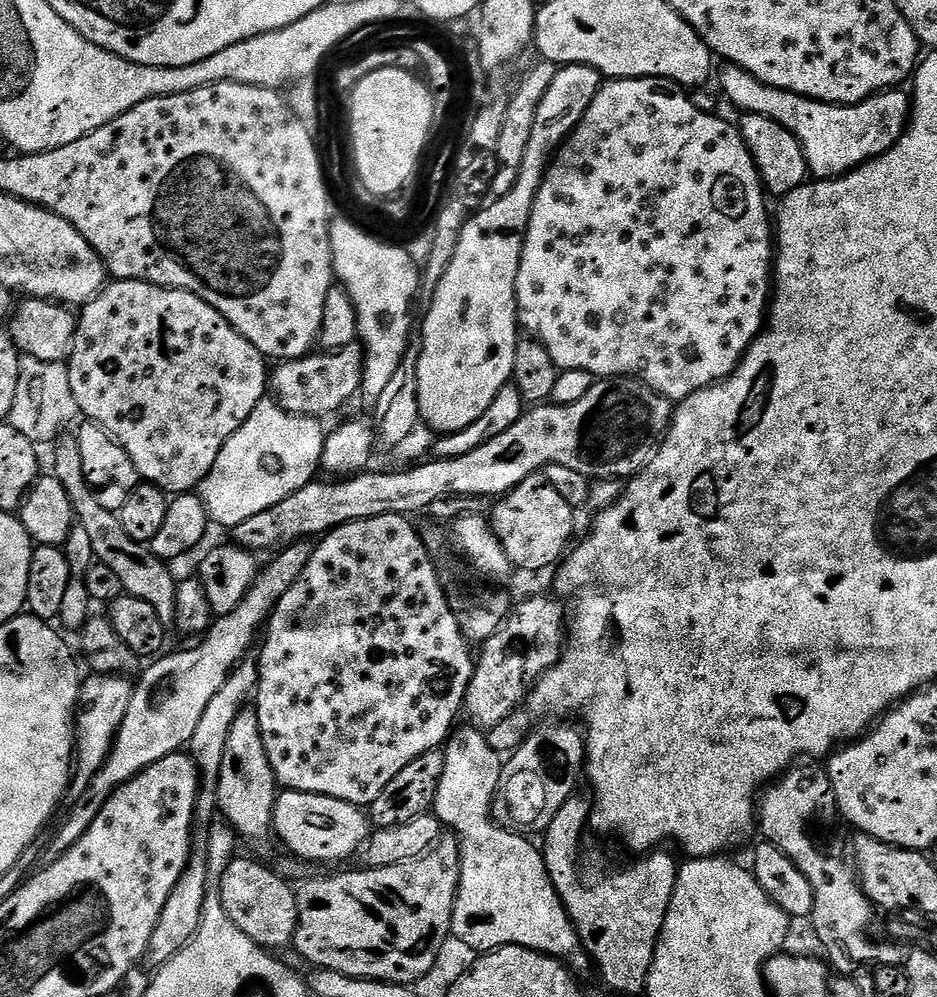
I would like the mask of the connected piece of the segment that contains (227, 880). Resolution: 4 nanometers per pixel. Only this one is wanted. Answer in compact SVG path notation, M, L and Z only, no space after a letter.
M234 858L226 866L220 876L218 891L220 901L230 914L230 922L253 940L258 947L265 950L277 950L293 943L296 939L296 923L298 922L298 906L296 892L289 881L279 871L267 868L256 860L240 860Z

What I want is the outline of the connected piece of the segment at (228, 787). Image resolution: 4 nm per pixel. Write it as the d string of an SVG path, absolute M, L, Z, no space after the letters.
M245 706L234 718L230 734L226 734L226 751L222 754L222 774L218 778L216 803L223 819L241 839L264 840L273 831L272 812L276 808L278 785L276 775L266 758L262 730L258 726L255 707Z

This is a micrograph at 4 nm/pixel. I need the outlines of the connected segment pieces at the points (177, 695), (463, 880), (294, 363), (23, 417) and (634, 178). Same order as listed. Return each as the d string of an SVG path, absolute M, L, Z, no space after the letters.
M307 539L297 540L295 544L279 549L273 555L276 557L265 568L263 565L257 571L256 580L250 586L246 598L242 598L242 602L234 606L232 613L213 619L211 628L203 633L201 640L204 641L197 648L172 652L169 656L161 655L149 663L153 664L141 674L140 681L135 681L130 710L126 710L126 718L122 718L120 732L112 743L102 770L98 770L98 774L92 779L92 785L75 797L68 817L60 825L55 825L57 828L52 841L45 846L44 852L42 848L39 853L38 860L41 865L53 864L55 860L62 858L62 854L66 854L66 850L70 850L70 846L74 846L74 842L78 842L78 838L82 838L82 834L90 830L90 822L98 818L102 806L117 788L130 782L150 766L162 762L162 758L191 745L194 730L202 719L210 698L214 698L214 694L222 688L222 682L248 654L248 647L257 643L282 594L286 594L286 590L294 586L302 570L306 570L306 562L310 562L313 547L313 541Z
M457 727L443 745L442 782L438 782L438 794L431 807L436 819L460 844L460 881L454 902L451 935L455 939L457 936L466 947L473 948L476 954L493 952L495 948L513 944L529 948L532 952L543 952L545 956L555 956L567 962L573 973L584 972L590 968L590 957L584 951L576 926L550 882L543 851L537 845L535 848L531 839L517 832L507 832L492 819L492 799L502 767L501 753L481 729L463 727Z
M359 343L335 350L320 350L315 354L301 356L299 360L285 360L277 363L270 372L270 392L282 410L293 412L296 416L325 418L336 412L348 399L360 391L363 380L364 349Z
M21 355L18 366L18 390L14 394L14 406L7 423L18 434L26 434L32 443L51 445L65 431L72 419L77 419L78 409L74 402L74 390L70 390L70 374L64 362L42 362L39 358Z
M642 78L641 80L613 80L601 83L598 94L594 102L586 110L586 114L577 122L576 128L569 134L568 139L560 145L557 153L552 158L547 172L544 173L544 180L540 183L538 194L534 198L534 206L530 210L530 222L524 231L524 249L520 255L520 265L518 266L518 278L516 279L516 318L521 329L524 328L529 337L538 339L546 350L550 350L550 358L554 358L557 369L569 372L570 370L586 370L594 378L607 378L609 376L631 376L634 380L641 380L646 386L650 386L658 394L662 394L668 400L679 402L685 400L690 394L694 394L703 388L709 388L711 384L717 384L724 380L740 364L740 359L744 357L744 351L749 348L761 328L766 323L766 313L770 303L770 285L774 280L774 228L770 223L770 208L764 205L766 189L760 182L760 172L756 169L756 164L752 161L750 150L746 142L740 137L740 129L735 123L727 124L724 120L719 120L716 116L711 116L708 112L703 112L689 93L675 84L673 80L651 80Z

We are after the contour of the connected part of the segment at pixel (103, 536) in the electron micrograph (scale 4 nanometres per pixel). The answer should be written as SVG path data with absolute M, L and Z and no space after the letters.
M64 434L55 441L56 457L52 460L51 471L66 486L66 494L70 494L70 502L76 511L79 524L86 528L93 546L95 559L101 564L110 566L114 574L122 582L125 593L134 598L142 598L142 602L150 602L154 610L158 610L158 618L166 626L171 625L176 619L176 585L177 577L172 577L172 572L165 561L155 556L151 547L146 544L134 542L126 530L122 530L122 522L117 513L106 510L98 498L90 490L86 482L86 474L82 474L82 454L78 451L78 442L75 435Z

